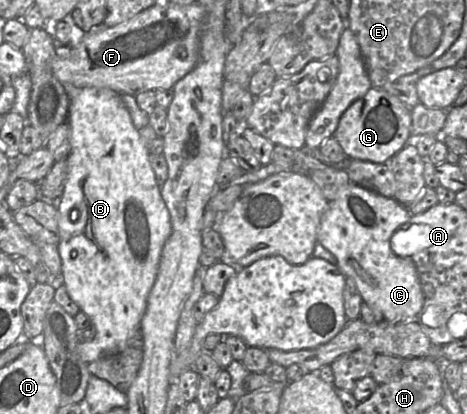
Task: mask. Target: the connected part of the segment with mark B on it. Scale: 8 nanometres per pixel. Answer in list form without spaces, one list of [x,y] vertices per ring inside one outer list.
[[[65,86],[69,96],[67,123],[70,126],[70,151],[67,155],[67,178],[63,193],[57,202],[59,243],[58,252],[61,258],[61,275],[70,298],[78,305],[92,321],[96,335],[92,341],[79,341],[78,351],[83,361],[93,362],[107,354],[116,354],[129,346],[129,340],[140,328],[150,290],[158,272],[161,252],[166,240],[172,232],[172,225],[168,208],[161,196],[155,173],[149,160],[149,150],[131,119],[129,111],[121,100],[121,94],[102,87]]]

